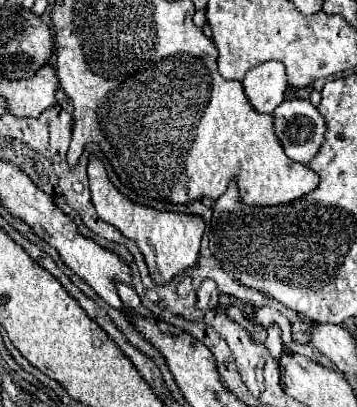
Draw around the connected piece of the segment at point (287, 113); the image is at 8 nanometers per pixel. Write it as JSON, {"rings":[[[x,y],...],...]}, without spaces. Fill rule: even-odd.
{"rings":[[[288,99],[274,111],[274,129],[286,155],[308,165],[322,147],[326,119],[308,99]]]}

